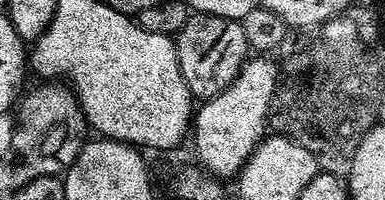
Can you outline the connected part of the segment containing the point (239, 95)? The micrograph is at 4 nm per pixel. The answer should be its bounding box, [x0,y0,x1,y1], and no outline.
[195,57,279,177]

